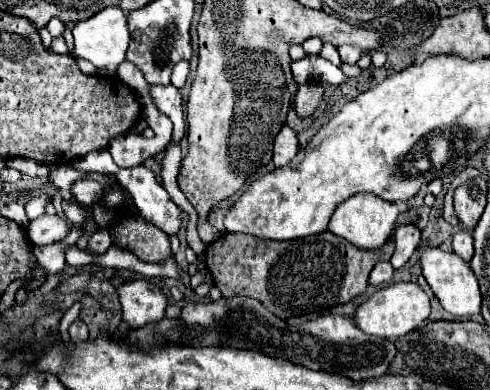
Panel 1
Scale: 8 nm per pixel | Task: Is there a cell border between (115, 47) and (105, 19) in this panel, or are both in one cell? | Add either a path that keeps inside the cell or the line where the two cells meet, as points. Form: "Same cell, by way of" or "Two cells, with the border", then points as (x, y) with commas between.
Same cell, by way of (106, 34)

